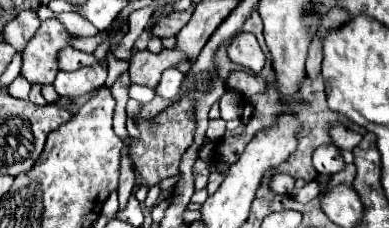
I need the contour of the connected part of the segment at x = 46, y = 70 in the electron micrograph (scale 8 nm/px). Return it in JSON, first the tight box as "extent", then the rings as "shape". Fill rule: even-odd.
{"extent":[21,20,71,84],"shape":[[[45,20],[37,34],[27,42],[23,50],[23,66],[21,76],[33,84],[53,84],[57,76],[57,62],[55,54],[63,50],[63,46],[71,44],[71,36],[65,32],[59,20]]]}

